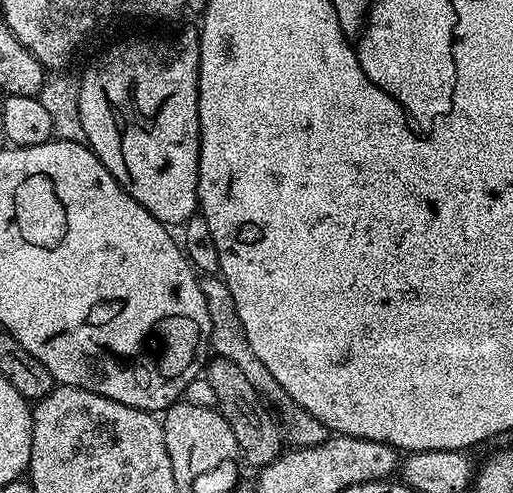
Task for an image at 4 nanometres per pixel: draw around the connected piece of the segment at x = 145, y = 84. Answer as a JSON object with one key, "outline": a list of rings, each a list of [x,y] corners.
{"outline":[[[193,29],[193,31],[187,31],[183,35],[183,47],[170,47],[163,39],[127,39],[124,43],[115,43],[87,72],[83,75],[83,80],[78,80],[78,89],[80,97],[80,113],[81,122],[85,127],[86,146],[91,148],[92,153],[99,158],[105,165],[105,169],[109,169],[109,173],[113,173],[113,177],[120,185],[126,189],[126,191],[132,195],[138,203],[143,206],[149,214],[153,217],[157,217],[168,225],[182,225],[191,218],[192,215],[196,214],[199,206],[199,195],[197,194],[197,185],[199,184],[199,31]]]}

